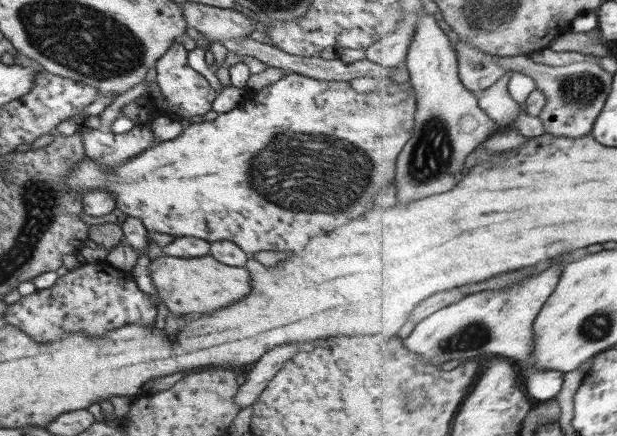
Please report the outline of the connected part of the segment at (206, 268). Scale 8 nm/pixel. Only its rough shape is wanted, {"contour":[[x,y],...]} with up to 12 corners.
{"contour":[[209,254],[148,266],[171,312],[211,313],[248,297],[251,275]]}

